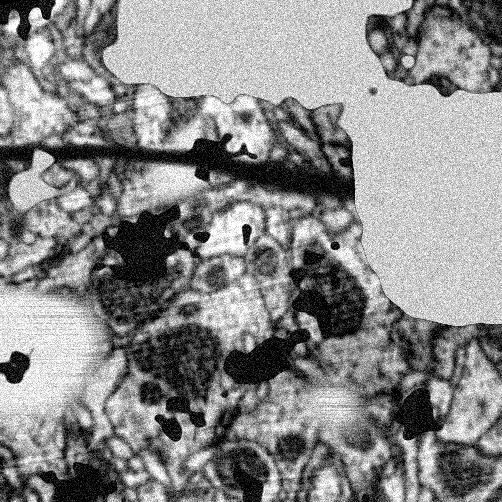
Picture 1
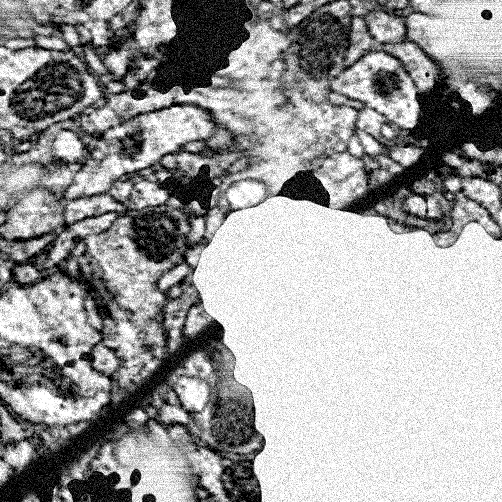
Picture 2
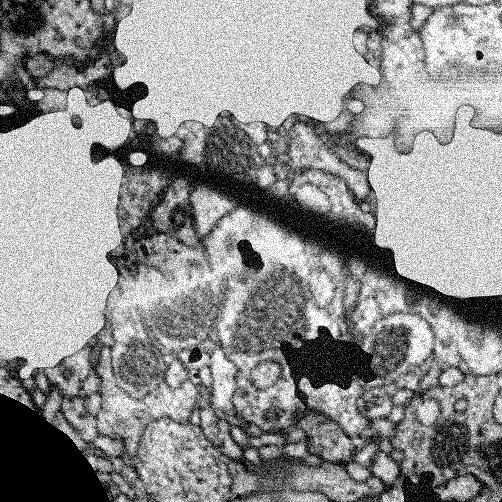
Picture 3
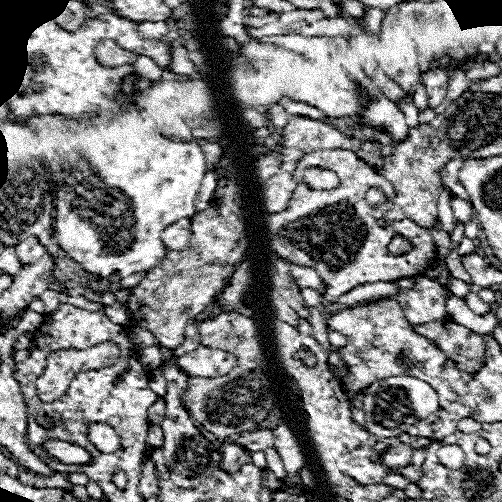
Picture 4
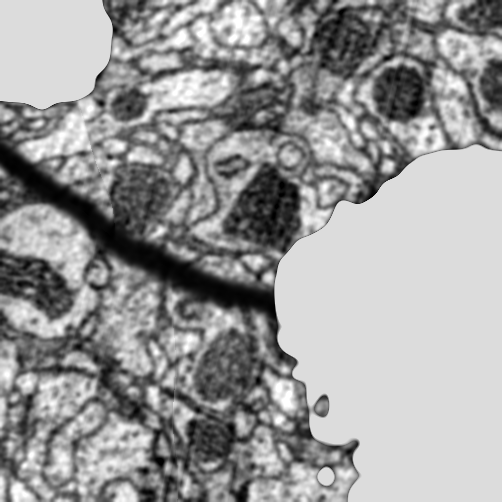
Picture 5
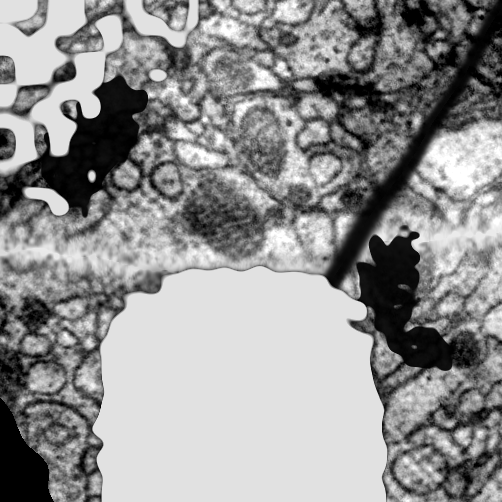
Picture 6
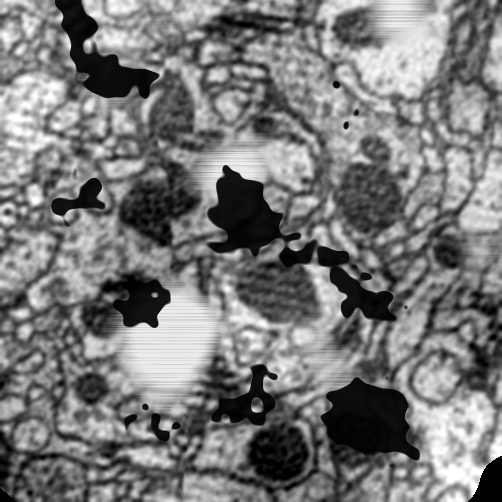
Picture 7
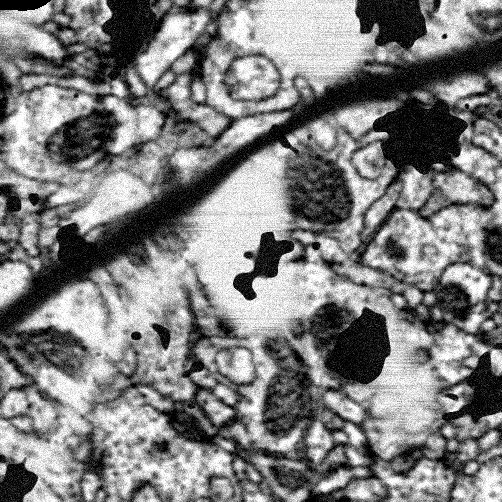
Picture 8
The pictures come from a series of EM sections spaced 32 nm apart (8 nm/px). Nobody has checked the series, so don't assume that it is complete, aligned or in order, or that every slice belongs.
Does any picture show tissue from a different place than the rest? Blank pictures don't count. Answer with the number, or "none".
none

